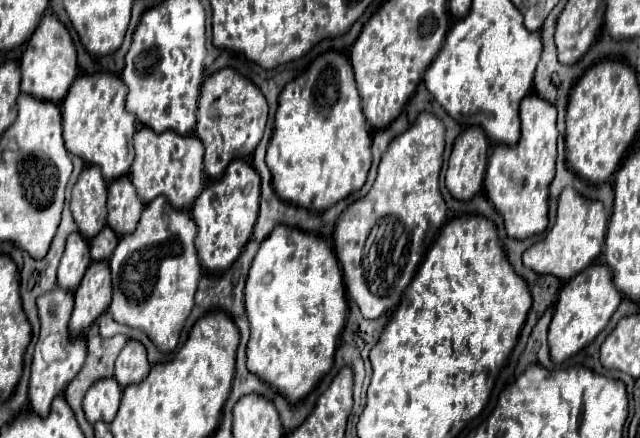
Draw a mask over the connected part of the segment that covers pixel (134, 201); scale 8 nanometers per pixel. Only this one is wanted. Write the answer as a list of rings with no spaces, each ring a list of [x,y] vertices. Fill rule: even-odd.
[[[128,175],[108,185],[108,225],[116,231],[116,235],[136,231],[142,209],[144,203],[136,195],[136,189]]]

